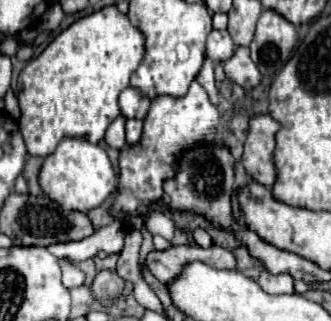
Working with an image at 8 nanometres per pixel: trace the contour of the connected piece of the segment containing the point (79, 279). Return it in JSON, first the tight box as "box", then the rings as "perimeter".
{"box":[59,260,85,288],"perimeter":[[[59,260],[59,264],[61,264],[61,270],[63,270],[63,286],[65,288],[79,288],[79,286],[83,286],[83,280],[85,280],[85,274],[83,274],[83,270],[79,270],[73,262],[69,262],[69,260]]]}

